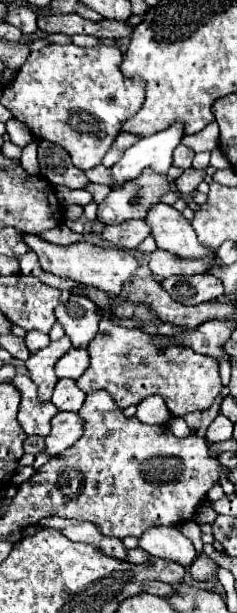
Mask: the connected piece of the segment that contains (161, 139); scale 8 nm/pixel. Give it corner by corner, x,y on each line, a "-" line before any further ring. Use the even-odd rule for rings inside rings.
177,121
171,127
137,141
133,147
125,151
121,161
113,167
115,185
121,187
125,181
139,177
143,169
167,173
167,169
173,163
173,151
181,143
183,135
185,127
181,121

